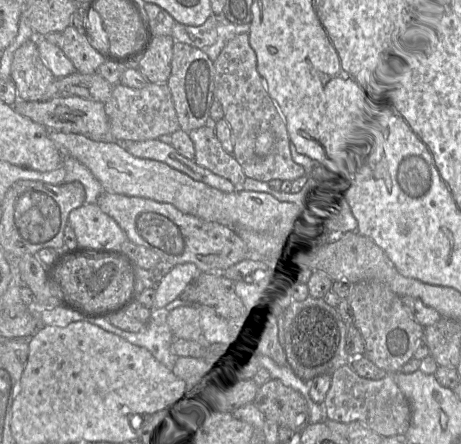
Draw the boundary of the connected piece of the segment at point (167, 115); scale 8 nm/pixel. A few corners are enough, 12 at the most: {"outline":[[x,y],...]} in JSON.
{"outline":[[118,83],[104,103],[117,142],[180,129],[167,83]]}

